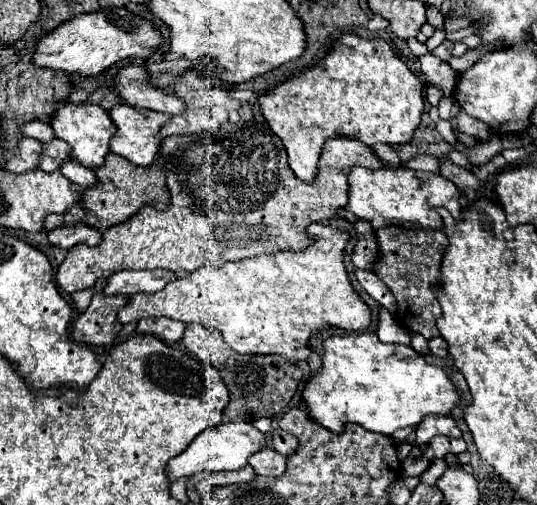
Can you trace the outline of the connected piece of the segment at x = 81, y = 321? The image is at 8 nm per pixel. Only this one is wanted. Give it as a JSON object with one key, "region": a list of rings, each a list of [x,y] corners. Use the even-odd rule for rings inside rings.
{"region":[[[104,279],[96,281],[94,285],[94,297],[88,305],[88,309],[84,313],[78,315],[78,319],[74,321],[74,329],[70,333],[70,337],[76,343],[88,343],[88,345],[100,345],[100,325],[102,323],[116,323],[118,317],[118,309],[126,305],[126,297],[108,297],[102,293],[104,289]]]}

